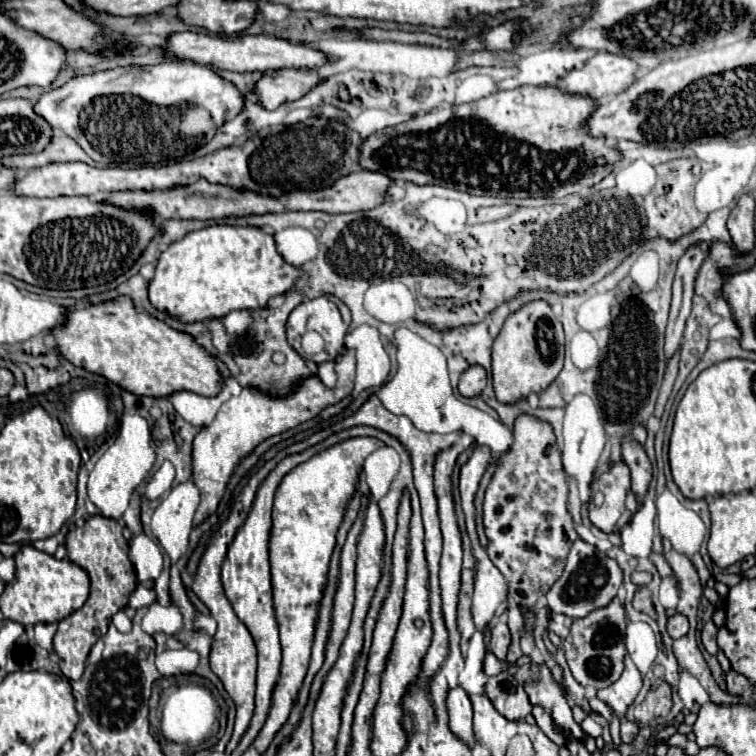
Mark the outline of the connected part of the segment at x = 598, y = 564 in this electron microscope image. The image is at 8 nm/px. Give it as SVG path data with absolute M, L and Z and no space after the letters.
M577 540L569 552L563 576L547 592L547 606L551 614L565 614L577 620L587 616L593 610L605 608L617 596L617 590L621 584L623 584L623 572L619 564L611 560L607 554L599 552L595 546L583 540Z

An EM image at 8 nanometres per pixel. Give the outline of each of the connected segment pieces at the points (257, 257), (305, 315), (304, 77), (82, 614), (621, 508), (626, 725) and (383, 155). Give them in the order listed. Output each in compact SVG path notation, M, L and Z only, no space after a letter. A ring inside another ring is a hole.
M215 224L189 232L159 256L155 278L149 282L149 300L181 322L213 320L233 310L265 308L269 298L293 290L301 276L303 270L287 264L277 252L273 234L255 226Z
M319 296L319 298L315 298L315 300L305 300L305 302L301 302L301 304L291 312L291 316L289 316L289 320L287 320L287 340L289 340L289 344L291 344L305 360L313 360L315 364L321 364L321 362L335 360L337 356L343 354L343 350L345 350L343 340L345 340L347 328L349 328L349 326L347 326L347 322L343 320L337 304L331 302L331 300L325 298L325 296ZM311 330L317 332L317 334L321 334L321 338L325 340L323 350L321 350L319 354L315 354L315 356L305 354L305 350L303 350L303 346L301 346L303 334L305 334L305 332L311 332Z
M275 70L265 72L251 88L251 94L263 108L275 110L287 100L301 98L317 82L315 70Z
M91 516L83 526L69 530L67 534L67 556L71 562L81 566L91 578L91 594L81 610L59 622L57 634L53 638L55 654L59 656L59 668L69 680L79 680L85 668L87 654L97 638L109 628L109 622L115 612L123 610L129 602L131 592L137 586L137 576L129 560L129 544L123 536L123 526L117 520L105 516Z
M619 462L617 466L611 466L609 472L601 474L593 486L593 492L603 494L603 504L595 506L589 502L589 518L591 522L603 530L603 532L619 532L619 518L625 510L631 514L637 512L637 500L629 486L629 468Z
M627 720L621 722L621 742L631 744L637 738L637 734L639 734L637 722L627 722Z
M555 86L499 90L481 100L419 114L403 124L371 134L361 146L361 168L383 172L393 180L439 184L479 196L563 198L567 194L581 194L609 176L623 158L615 146L605 142L605 136L591 136L587 132L587 120L595 108L597 104L591 96L569 94Z

